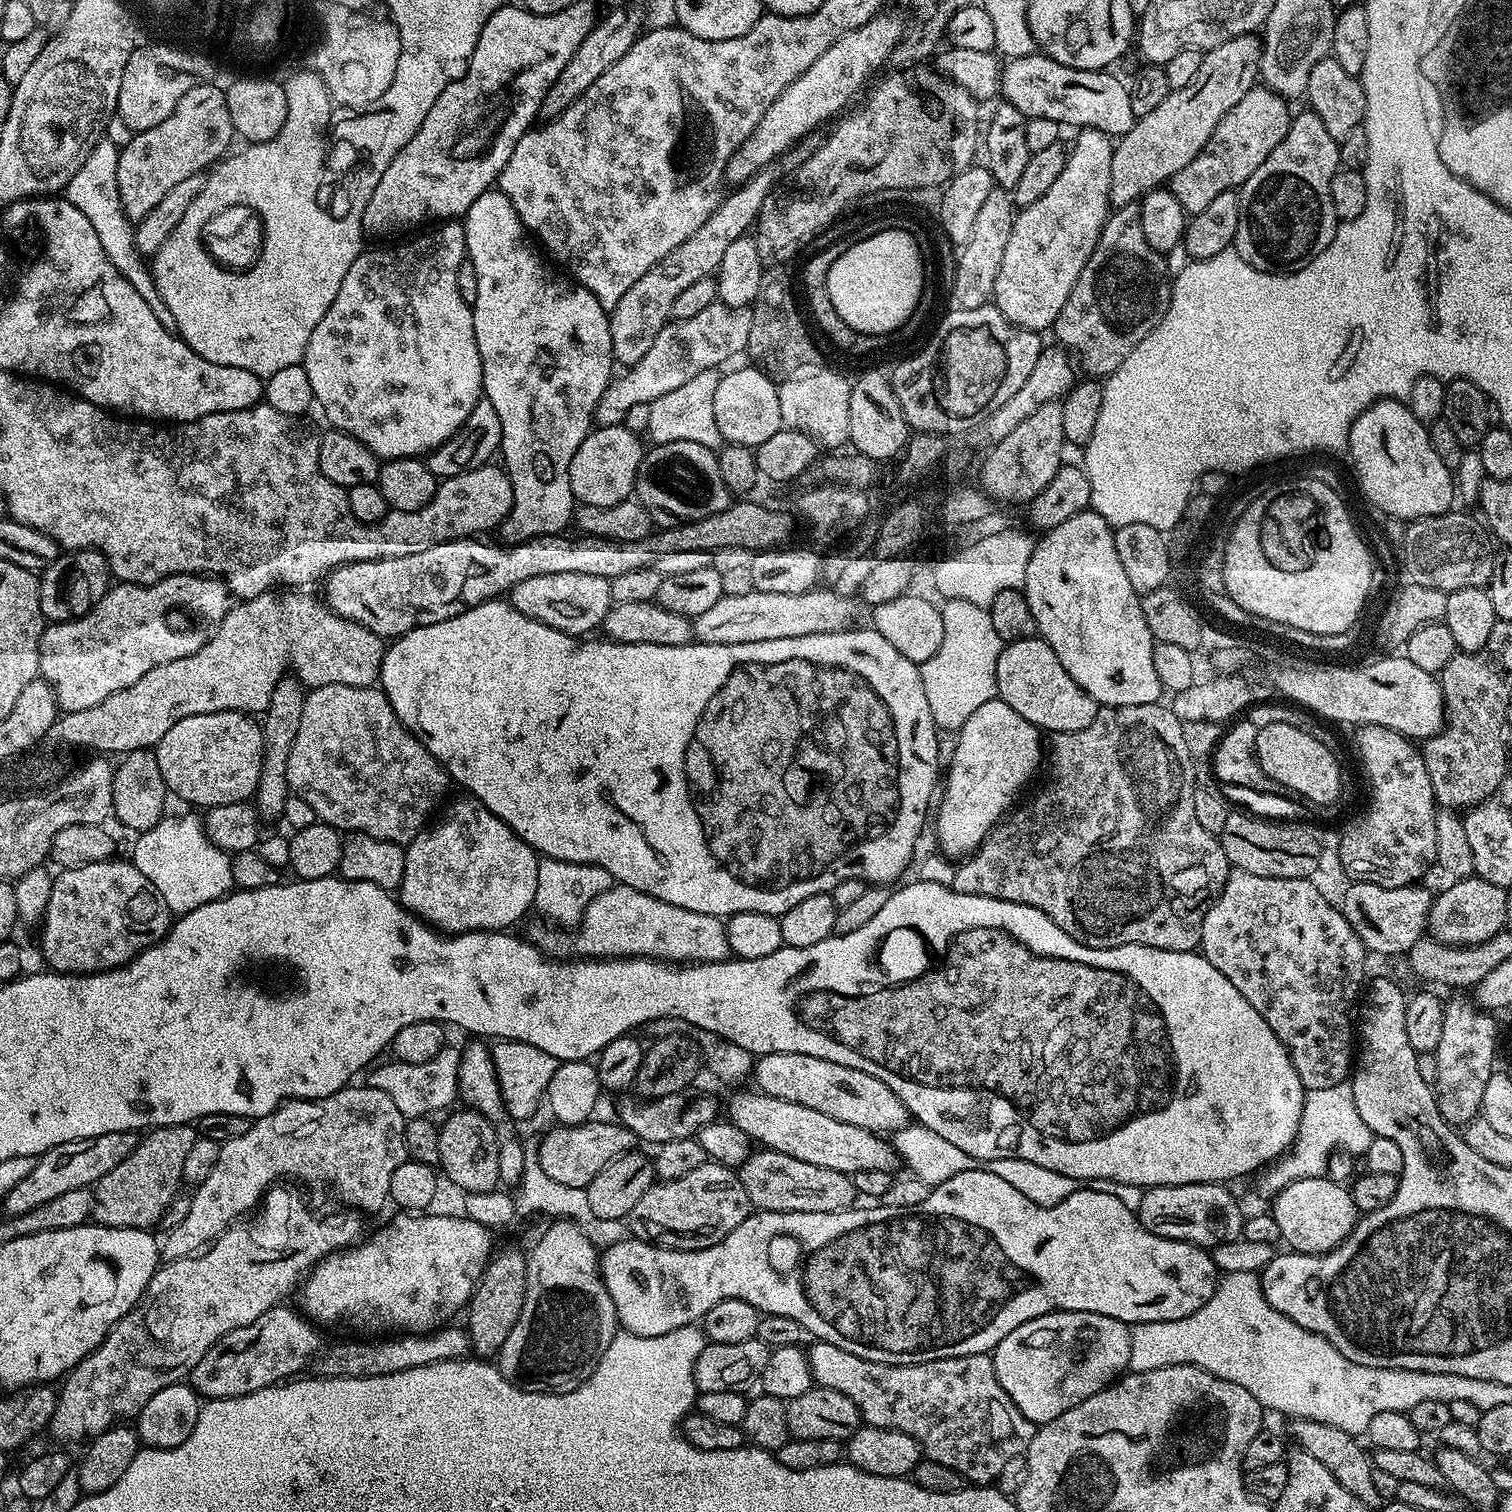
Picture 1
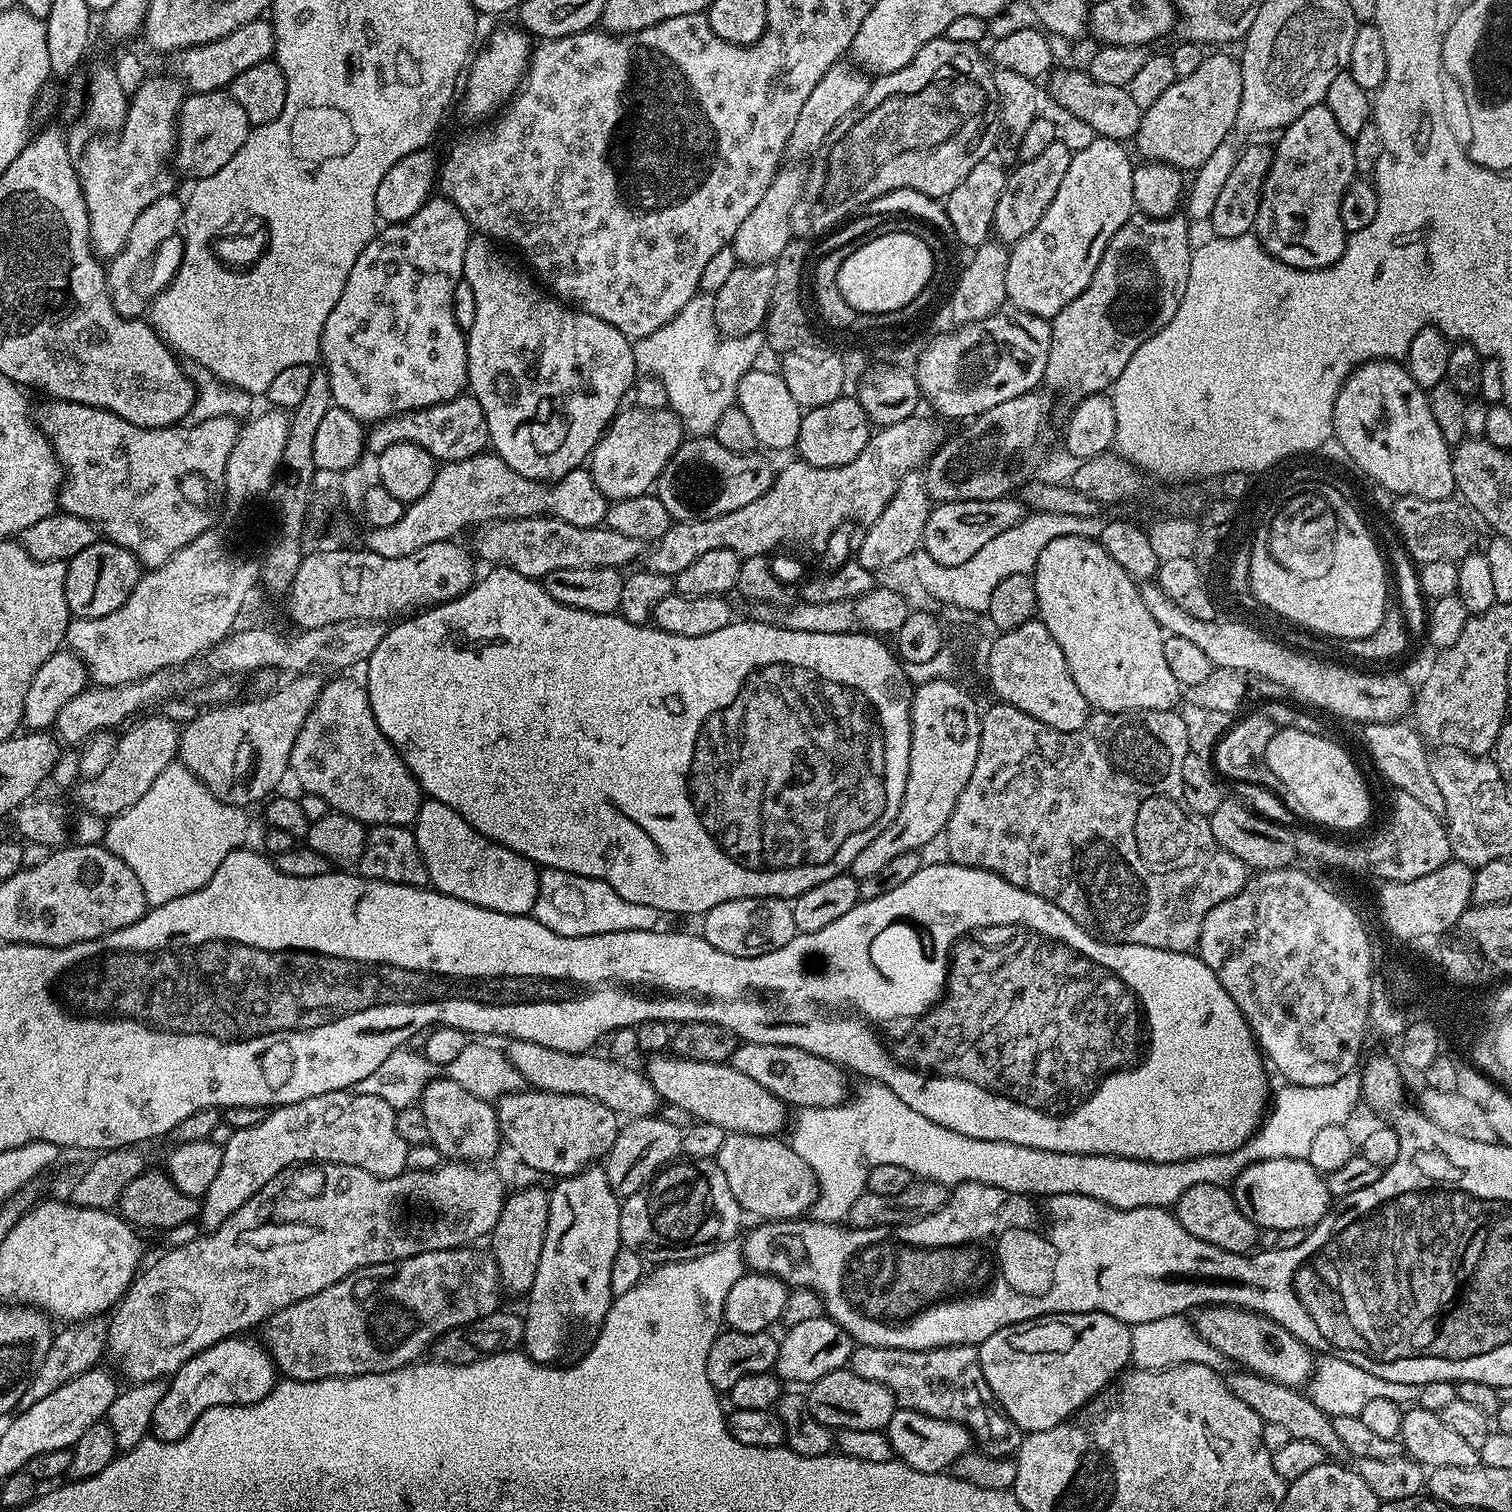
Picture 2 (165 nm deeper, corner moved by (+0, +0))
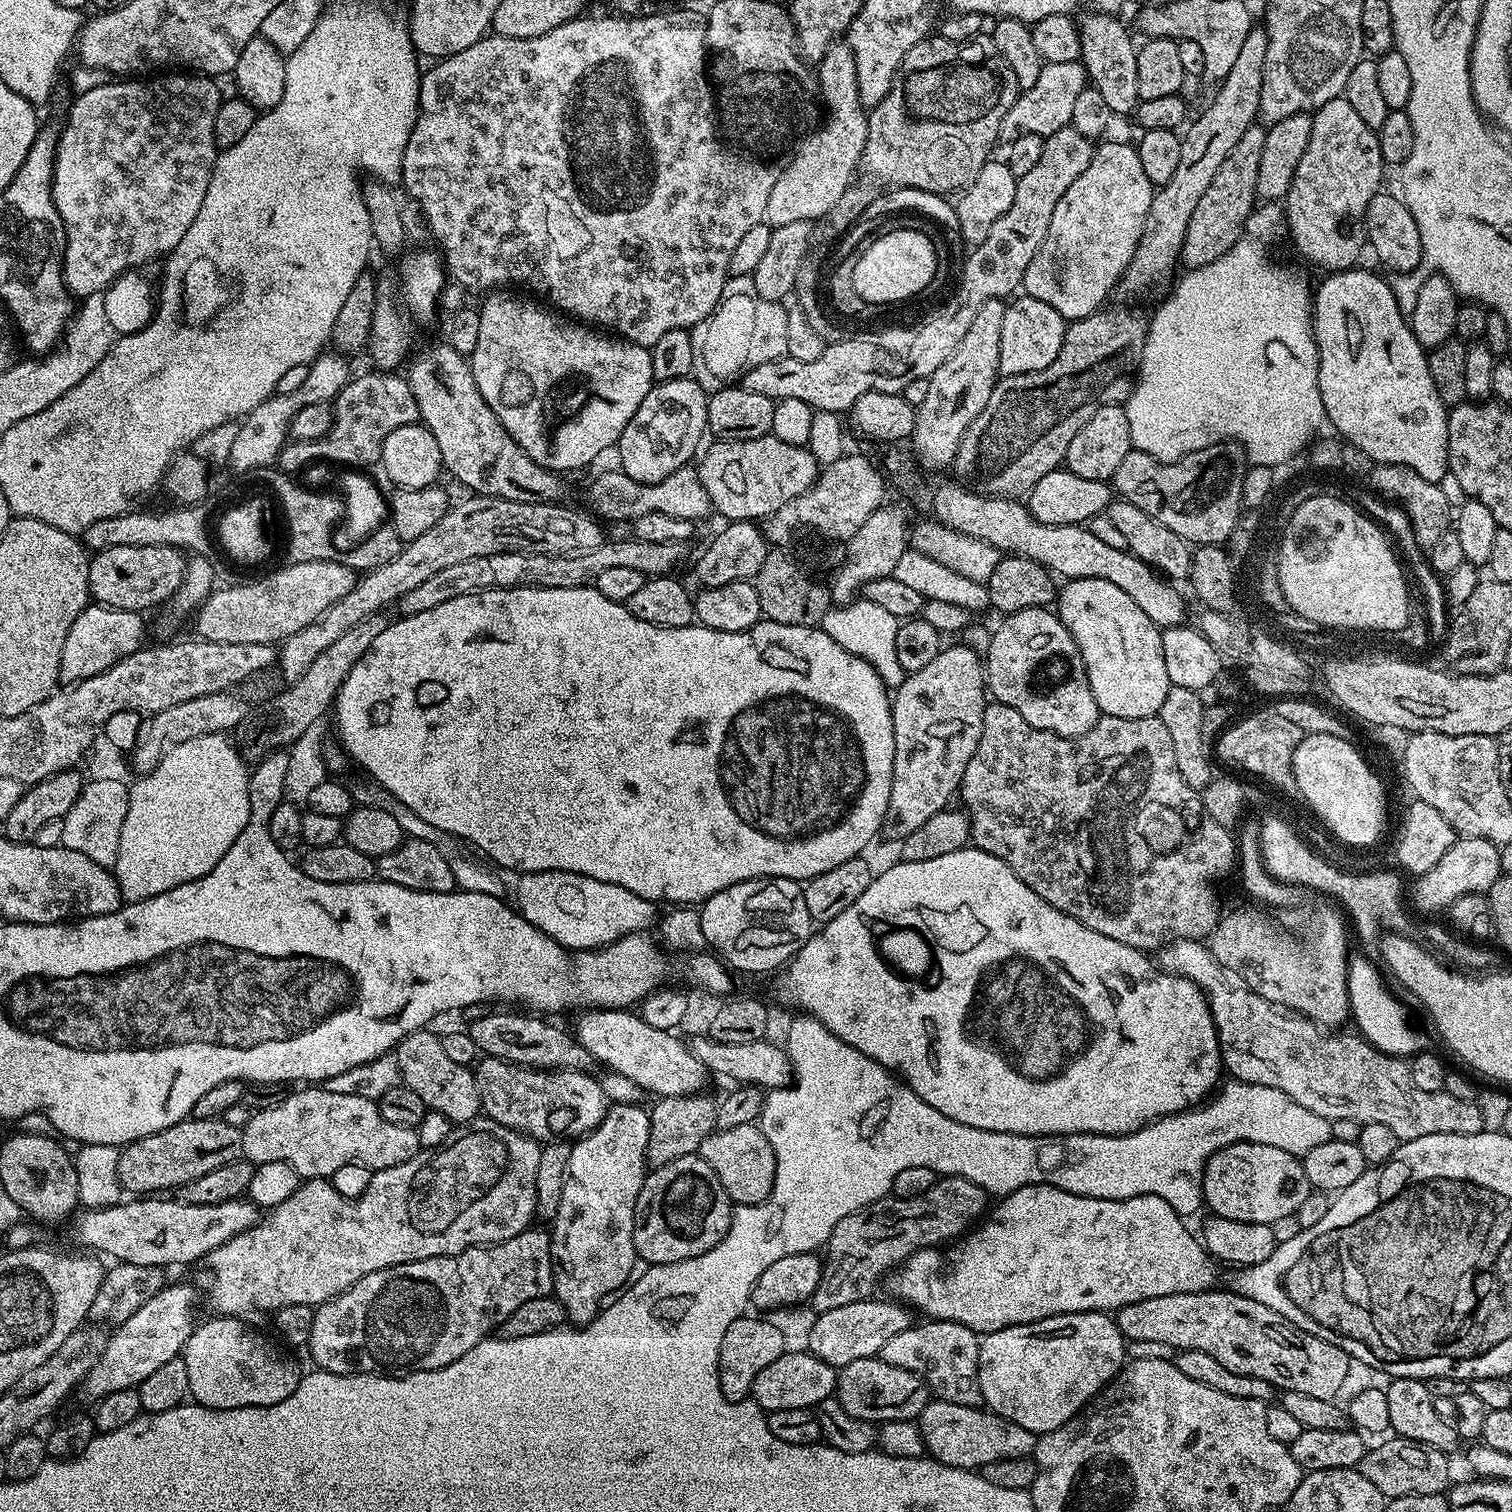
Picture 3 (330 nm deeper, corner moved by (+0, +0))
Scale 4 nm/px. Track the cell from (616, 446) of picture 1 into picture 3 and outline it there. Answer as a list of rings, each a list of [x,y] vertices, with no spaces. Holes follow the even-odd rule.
[[[687,376],[653,383],[614,445],[614,452],[620,455],[619,471],[634,478],[634,482],[653,484],[685,467],[691,461],[688,459],[697,455],[700,439],[708,432],[709,393],[704,388],[701,381]]]

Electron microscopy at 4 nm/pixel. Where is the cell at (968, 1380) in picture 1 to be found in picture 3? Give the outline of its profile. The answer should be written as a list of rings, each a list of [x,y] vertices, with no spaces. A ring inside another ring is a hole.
[[[925,1319],[923,1323],[902,1330],[902,1334],[894,1334],[894,1338],[882,1346],[880,1359],[890,1366],[898,1366],[901,1370],[910,1370],[921,1376],[935,1399],[958,1402],[958,1406],[981,1407],[984,1404],[982,1390],[978,1386],[981,1337],[953,1320]]]

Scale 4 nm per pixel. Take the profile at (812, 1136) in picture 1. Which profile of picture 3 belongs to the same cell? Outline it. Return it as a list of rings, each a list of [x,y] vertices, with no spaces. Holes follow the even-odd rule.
[[[598,1008],[588,1010],[574,1027],[574,1035],[582,1046],[586,1046],[588,1055],[597,1065],[605,1064],[604,1068],[622,1074],[630,1078],[638,1086],[644,1088],[645,1093],[653,1097],[663,1098],[666,1096],[695,1096],[705,1091],[704,1083],[710,1080],[708,1069],[698,1062],[698,1058],[692,1053],[691,1047],[679,1040],[676,1032],[657,1030],[642,1022],[642,1018],[635,1011],[621,1010],[619,1008]]]

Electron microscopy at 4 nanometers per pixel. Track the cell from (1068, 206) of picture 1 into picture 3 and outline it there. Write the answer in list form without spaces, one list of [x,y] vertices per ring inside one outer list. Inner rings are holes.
[[[1131,143],[1099,145],[1090,166],[1054,206],[1050,230],[1026,266],[1023,291],[1046,306],[1054,306],[1066,322],[1099,312],[1130,266],[1134,250],[1138,250],[1153,191],[1150,178],[1142,171],[1142,158]]]

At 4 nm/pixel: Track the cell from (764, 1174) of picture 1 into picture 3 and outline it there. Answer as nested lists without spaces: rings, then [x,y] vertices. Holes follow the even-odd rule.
[[[759,1123],[733,1126],[730,1130],[713,1130],[702,1142],[698,1155],[710,1170],[714,1170],[733,1205],[762,1204],[774,1186],[774,1150],[766,1134],[762,1134]]]

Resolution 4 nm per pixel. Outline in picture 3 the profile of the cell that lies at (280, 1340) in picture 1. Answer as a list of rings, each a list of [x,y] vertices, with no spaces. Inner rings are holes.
[[[529,1226],[522,1234],[518,1234],[514,1238],[510,1238],[506,1242],[498,1242],[497,1244],[485,1244],[478,1248],[467,1248],[453,1256],[435,1256],[434,1258],[426,1258],[419,1260],[413,1264],[399,1264],[393,1268],[386,1270],[378,1270],[374,1274],[366,1274],[366,1278],[362,1278],[358,1282],[354,1282],[350,1288],[347,1288],[342,1294],[338,1294],[332,1300],[327,1300],[325,1304],[319,1305],[313,1311],[312,1325],[310,1326],[310,1334],[308,1335],[308,1343],[306,1351],[312,1355],[312,1360],[317,1369],[321,1372],[329,1372],[330,1374],[342,1374],[343,1376],[358,1376],[361,1374],[407,1374],[410,1372],[425,1372],[426,1370],[438,1370],[442,1366],[450,1366],[450,1362],[454,1362],[458,1358],[462,1358],[462,1354],[466,1354],[466,1350],[474,1350],[474,1346],[478,1346],[482,1341],[489,1339],[499,1329],[502,1322],[506,1322],[506,1318],[510,1318],[510,1314],[514,1314],[514,1310],[518,1310],[518,1306],[523,1306],[525,1302],[530,1302],[530,1298],[538,1298],[539,1296],[546,1296],[552,1292],[552,1238],[547,1231],[544,1232],[537,1226]]]

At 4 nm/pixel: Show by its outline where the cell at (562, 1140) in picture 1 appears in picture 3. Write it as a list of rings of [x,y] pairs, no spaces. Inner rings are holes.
[[[484,1056],[474,1071],[483,1115],[537,1142],[585,1136],[600,1125],[610,1107],[599,1079],[588,1072],[519,1068],[493,1056]]]

